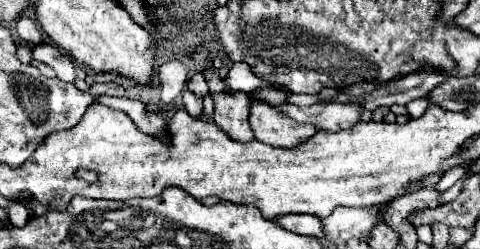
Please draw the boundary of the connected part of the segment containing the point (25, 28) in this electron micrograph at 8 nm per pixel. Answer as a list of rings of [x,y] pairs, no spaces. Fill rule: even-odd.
[[[18,18],[16,20],[16,32],[26,42],[32,42],[32,44],[40,44],[42,42],[42,34],[36,28],[34,20],[30,20],[30,18]]]

